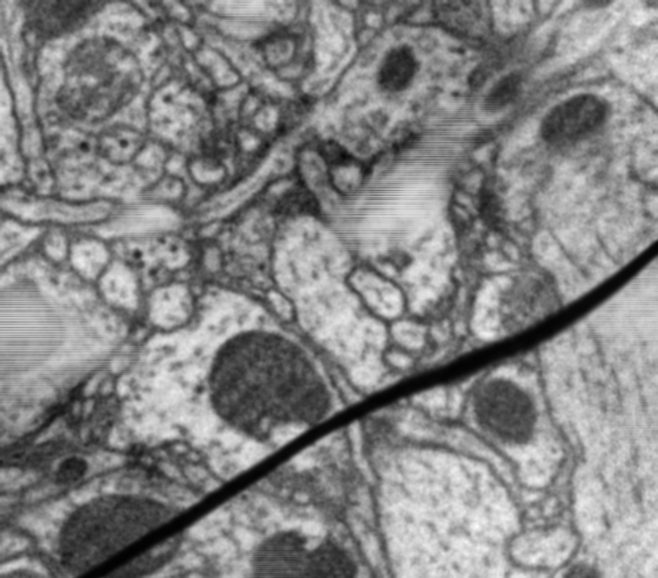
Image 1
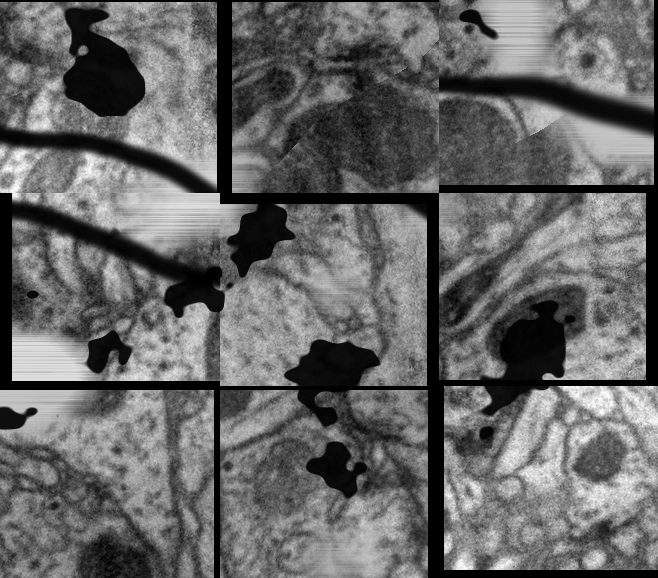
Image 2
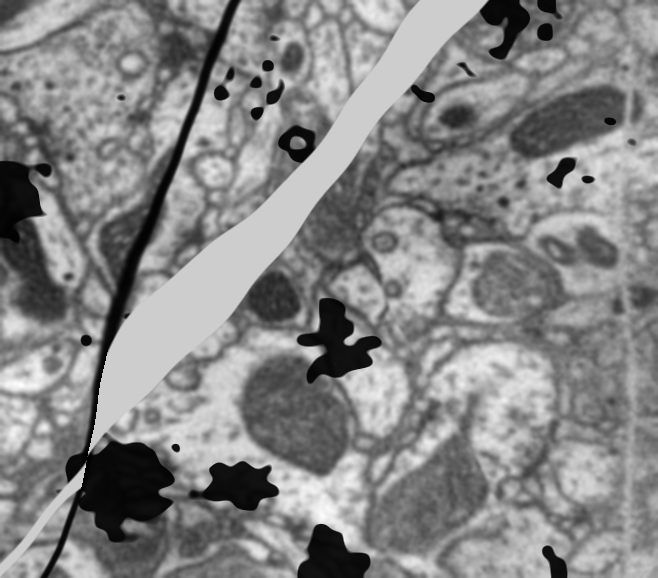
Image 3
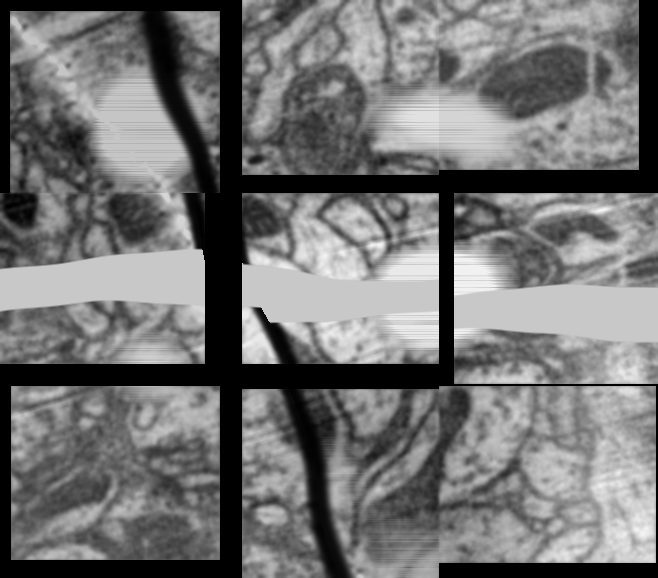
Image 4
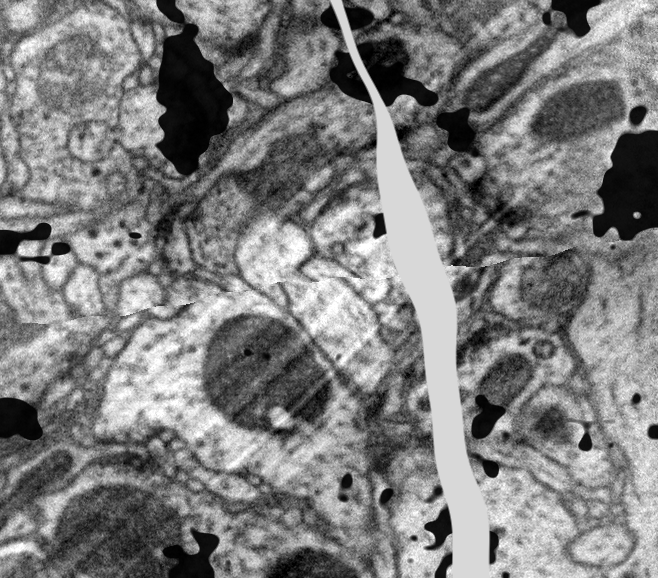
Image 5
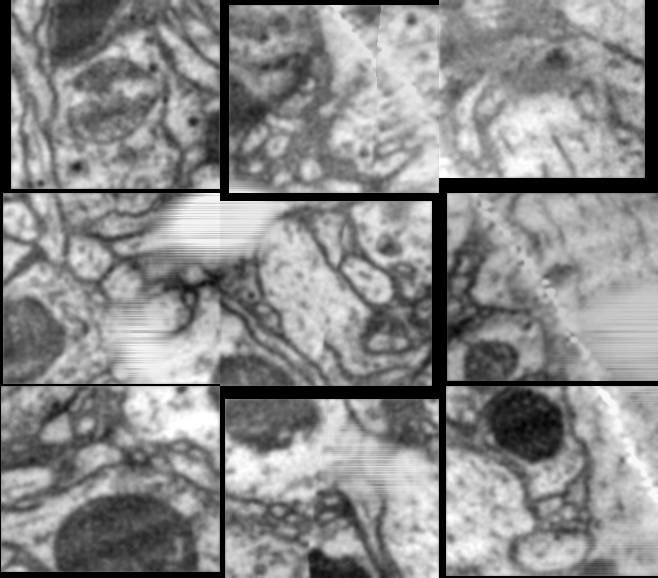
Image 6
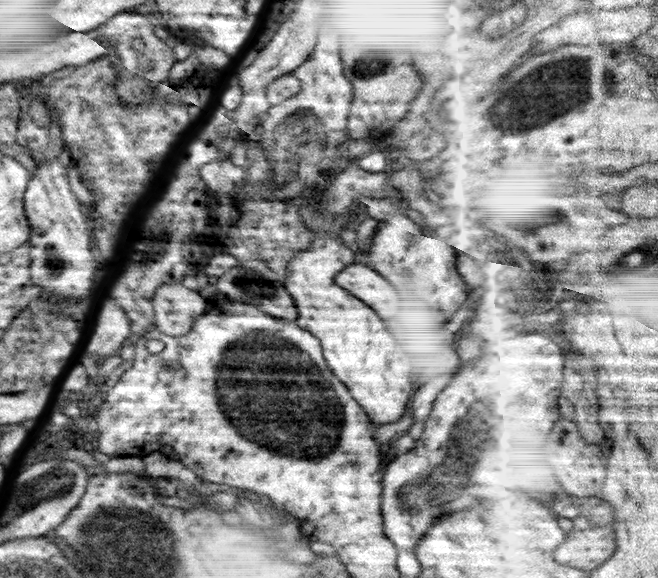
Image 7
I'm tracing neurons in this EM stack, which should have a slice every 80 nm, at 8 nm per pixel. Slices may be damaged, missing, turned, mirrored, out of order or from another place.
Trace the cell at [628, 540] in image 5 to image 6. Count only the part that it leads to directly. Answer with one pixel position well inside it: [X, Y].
[546, 552]

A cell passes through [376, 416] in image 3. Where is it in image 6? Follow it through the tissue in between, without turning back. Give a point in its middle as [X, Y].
[293, 274]

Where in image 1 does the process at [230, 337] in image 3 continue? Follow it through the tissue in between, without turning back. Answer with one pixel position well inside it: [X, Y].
[169, 306]

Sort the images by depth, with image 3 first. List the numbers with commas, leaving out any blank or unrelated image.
3, 4, 7, 2, 5, 1, 6

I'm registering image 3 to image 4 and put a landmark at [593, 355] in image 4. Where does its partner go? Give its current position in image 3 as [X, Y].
[600, 333]

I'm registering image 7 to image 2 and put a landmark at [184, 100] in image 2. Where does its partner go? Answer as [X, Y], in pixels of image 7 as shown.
[591, 257]

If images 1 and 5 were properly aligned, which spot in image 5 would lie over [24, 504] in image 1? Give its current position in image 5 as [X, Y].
[15, 493]

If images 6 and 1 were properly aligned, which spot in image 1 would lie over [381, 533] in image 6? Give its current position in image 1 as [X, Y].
[363, 514]

